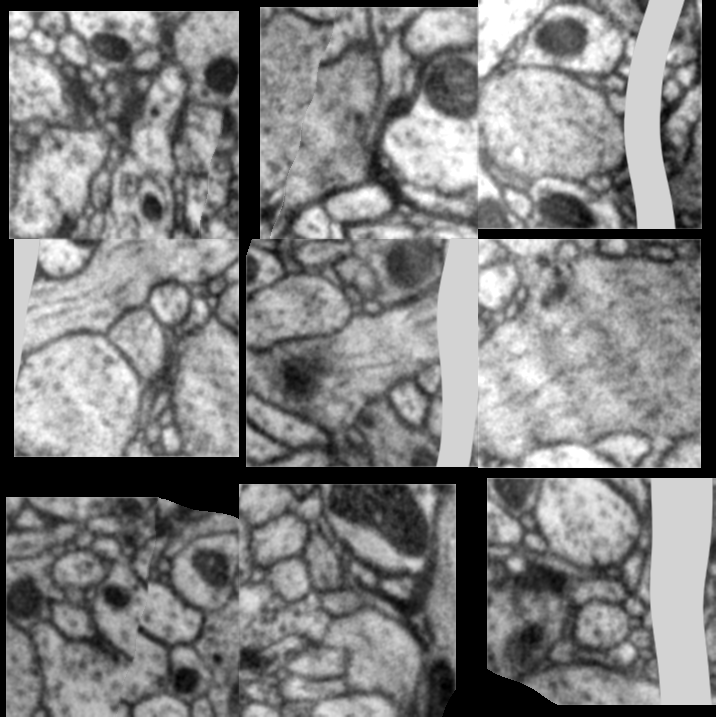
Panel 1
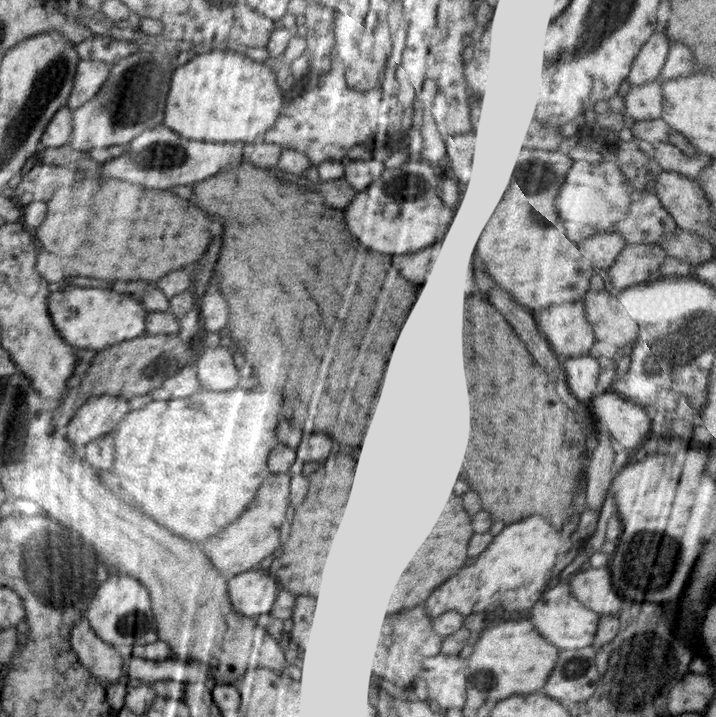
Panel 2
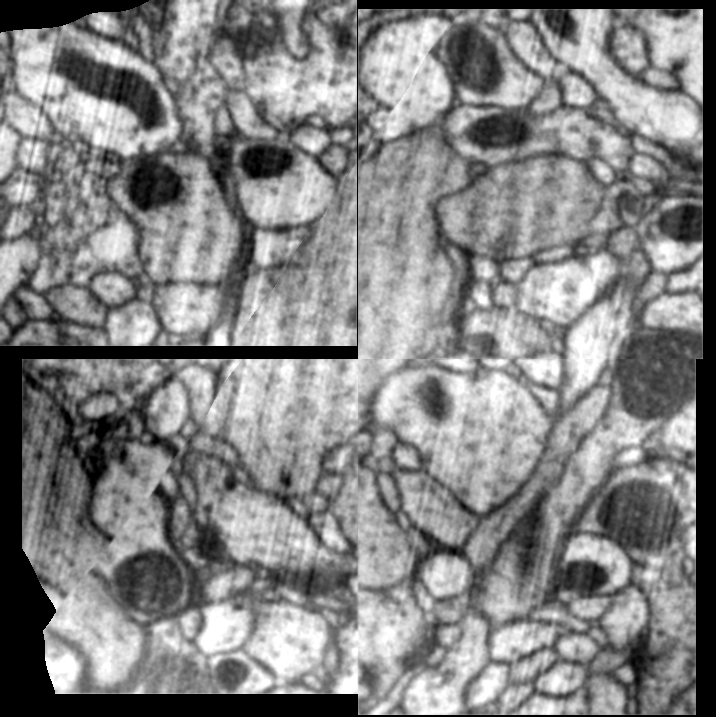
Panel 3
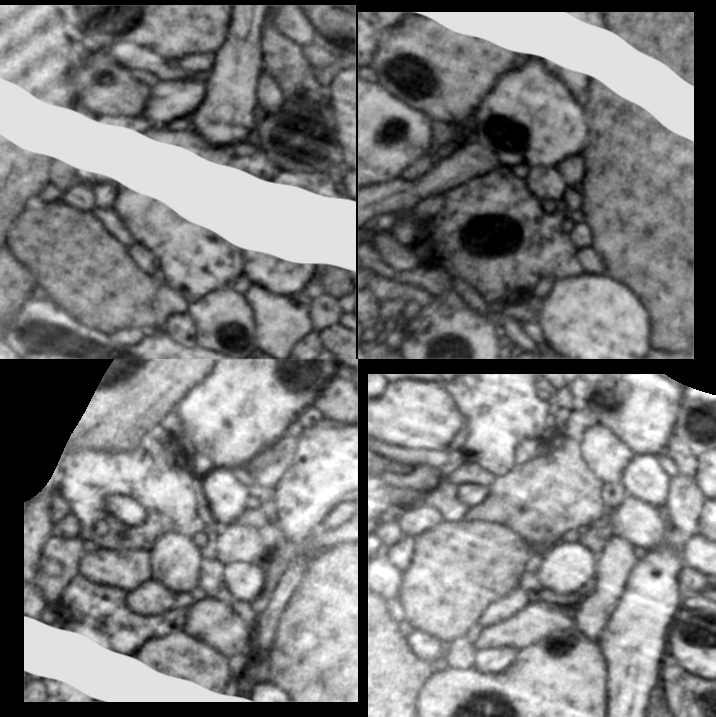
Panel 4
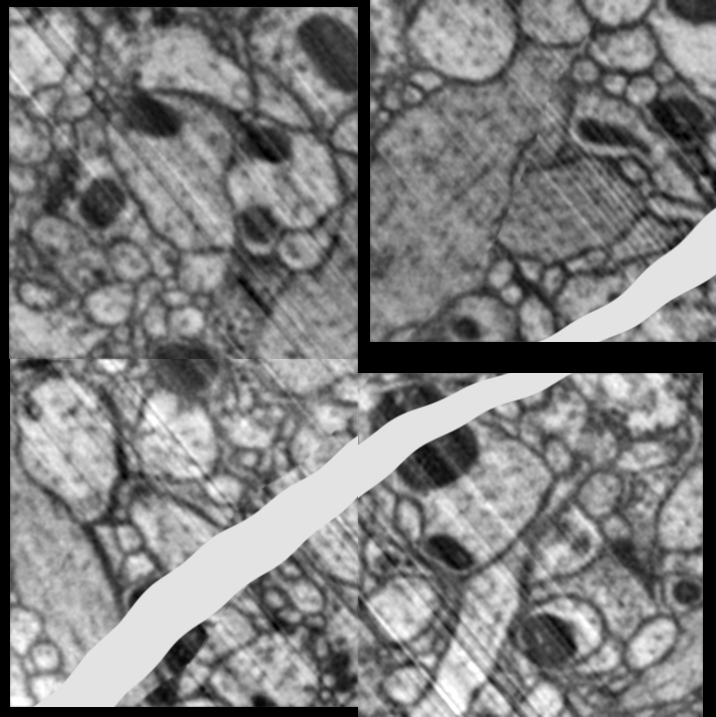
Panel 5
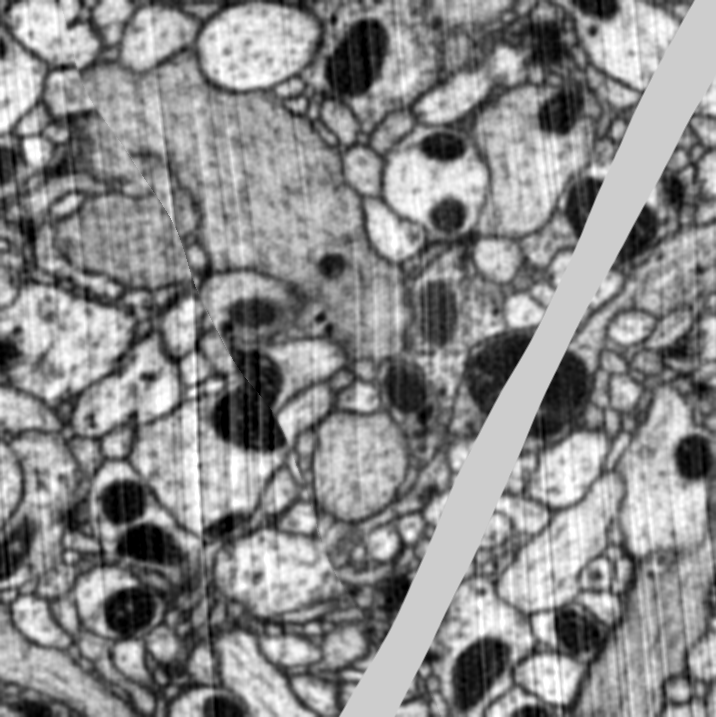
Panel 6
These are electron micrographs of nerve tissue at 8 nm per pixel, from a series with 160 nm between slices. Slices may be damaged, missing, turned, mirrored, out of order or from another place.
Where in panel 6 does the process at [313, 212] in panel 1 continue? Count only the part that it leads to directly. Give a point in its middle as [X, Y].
[521, 311]

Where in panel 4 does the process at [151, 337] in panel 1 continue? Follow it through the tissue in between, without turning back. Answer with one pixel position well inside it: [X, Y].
[537, 620]

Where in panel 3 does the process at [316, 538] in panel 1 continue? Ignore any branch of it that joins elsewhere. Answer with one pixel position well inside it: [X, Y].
[78, 305]

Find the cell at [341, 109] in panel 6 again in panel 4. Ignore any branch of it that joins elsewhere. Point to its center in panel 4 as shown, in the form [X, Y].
[547, 182]

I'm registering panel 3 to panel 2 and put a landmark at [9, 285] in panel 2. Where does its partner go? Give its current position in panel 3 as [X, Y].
[637, 237]

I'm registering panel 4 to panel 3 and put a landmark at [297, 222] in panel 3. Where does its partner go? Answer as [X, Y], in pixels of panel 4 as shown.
[574, 102]

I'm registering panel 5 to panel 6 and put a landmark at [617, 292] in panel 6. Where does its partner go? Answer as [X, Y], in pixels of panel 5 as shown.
[113, 278]

